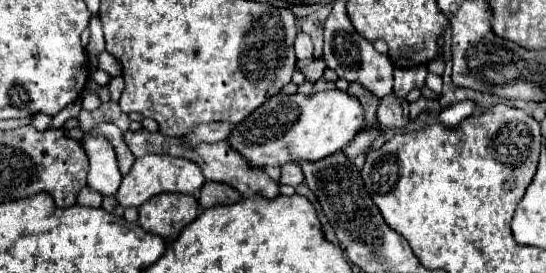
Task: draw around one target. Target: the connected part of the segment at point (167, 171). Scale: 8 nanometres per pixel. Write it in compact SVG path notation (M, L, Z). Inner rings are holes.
M148 154L148 156L136 158L132 170L126 176L122 176L122 184L116 192L116 198L124 208L128 208L128 206L138 208L148 198L162 194L162 192L182 192L182 194L194 196L194 194L198 194L202 184L204 184L204 176L196 162L190 162L186 158L164 156L164 154Z

